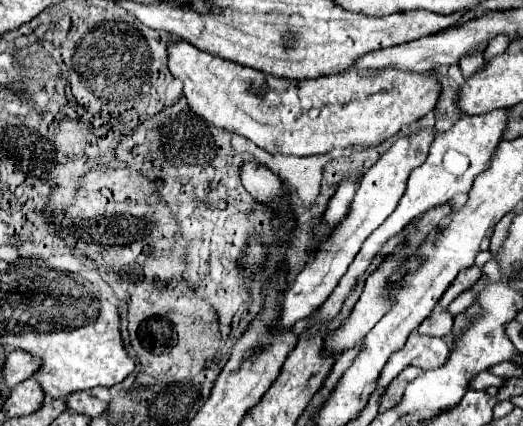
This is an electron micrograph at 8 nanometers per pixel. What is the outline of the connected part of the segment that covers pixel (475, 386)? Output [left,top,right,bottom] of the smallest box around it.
[469,371,503,390]

